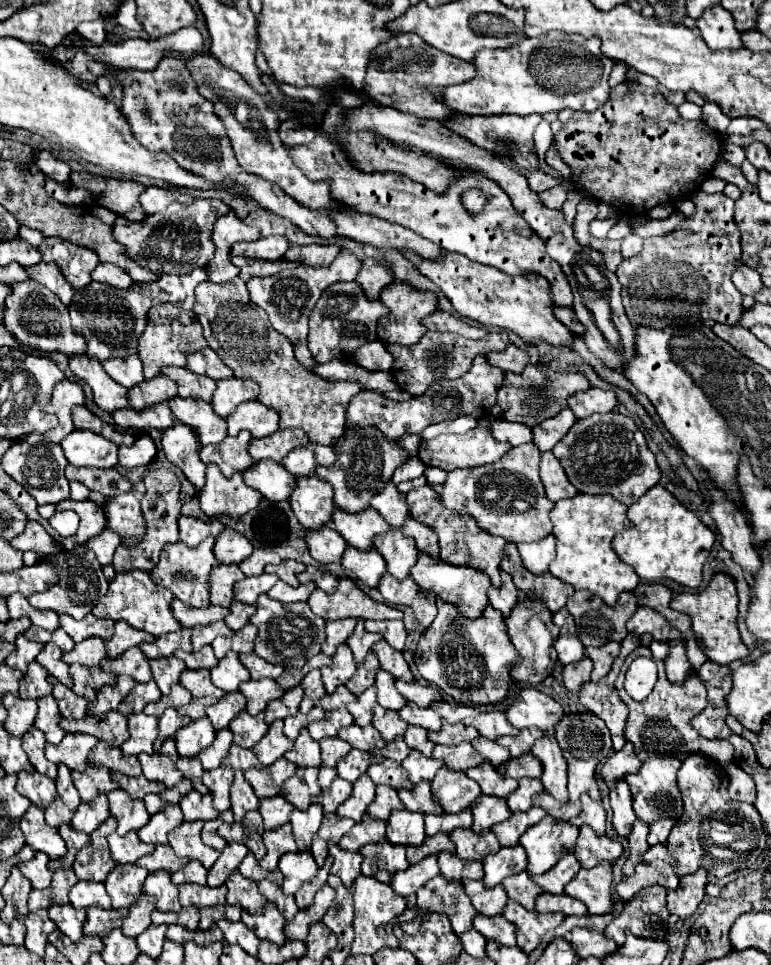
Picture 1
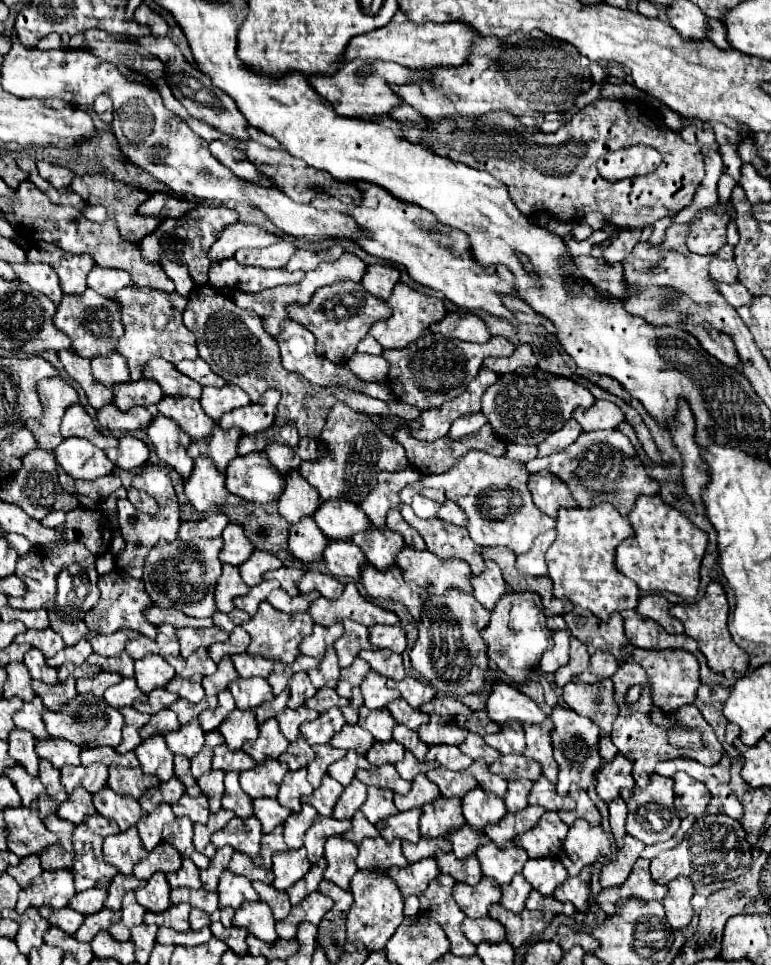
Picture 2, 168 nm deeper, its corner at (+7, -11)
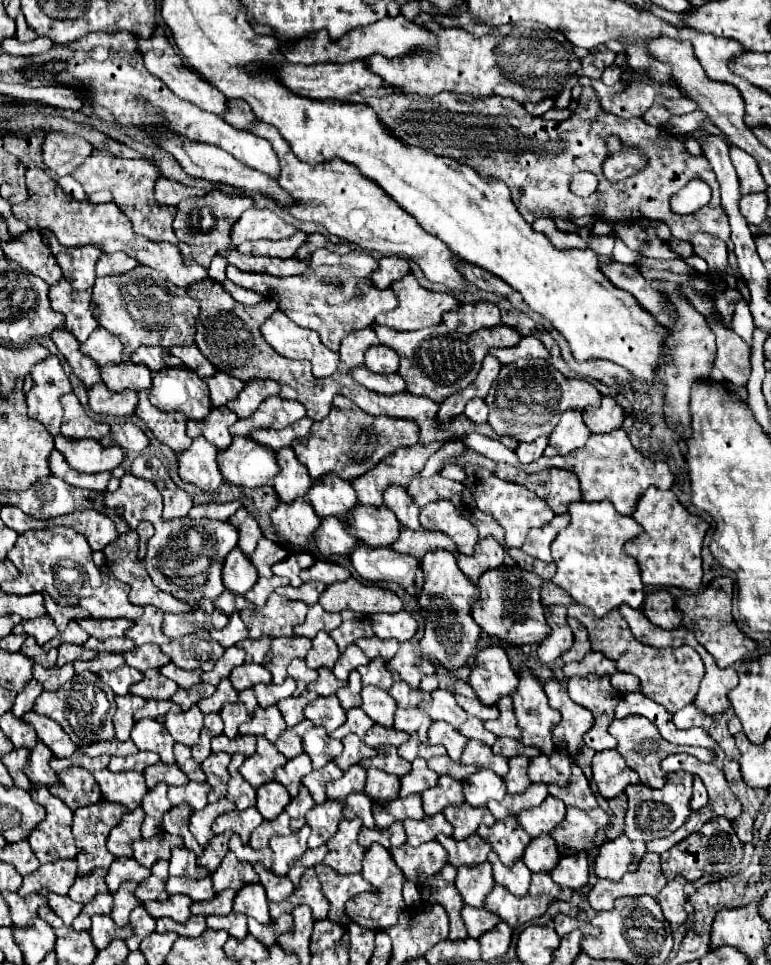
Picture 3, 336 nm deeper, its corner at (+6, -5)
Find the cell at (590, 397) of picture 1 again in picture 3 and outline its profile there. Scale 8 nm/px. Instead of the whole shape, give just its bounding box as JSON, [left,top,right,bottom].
[583,397,625,433]

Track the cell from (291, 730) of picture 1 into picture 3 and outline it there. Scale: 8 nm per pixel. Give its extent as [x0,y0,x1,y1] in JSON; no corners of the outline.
[277,695,307,727]

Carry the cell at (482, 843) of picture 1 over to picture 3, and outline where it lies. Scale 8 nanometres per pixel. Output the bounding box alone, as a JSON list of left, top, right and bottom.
[443,803,495,841]

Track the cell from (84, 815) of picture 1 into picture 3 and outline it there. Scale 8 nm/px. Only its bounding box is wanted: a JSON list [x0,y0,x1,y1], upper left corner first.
[51,765,103,809]

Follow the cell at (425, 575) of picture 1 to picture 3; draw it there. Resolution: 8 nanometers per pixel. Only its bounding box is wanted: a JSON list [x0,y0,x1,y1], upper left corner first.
[393,527,457,559]

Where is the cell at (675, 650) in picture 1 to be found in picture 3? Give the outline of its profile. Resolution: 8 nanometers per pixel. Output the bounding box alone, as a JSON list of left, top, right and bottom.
[569,605,703,713]

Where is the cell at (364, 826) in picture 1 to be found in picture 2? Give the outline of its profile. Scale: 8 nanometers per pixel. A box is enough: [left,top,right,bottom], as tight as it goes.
[344,811,380,845]

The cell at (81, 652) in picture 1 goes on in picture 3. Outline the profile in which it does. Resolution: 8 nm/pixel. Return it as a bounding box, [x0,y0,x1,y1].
[43,621,89,649]

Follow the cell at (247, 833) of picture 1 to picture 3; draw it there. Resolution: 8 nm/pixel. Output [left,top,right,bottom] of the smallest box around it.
[213,807,263,843]

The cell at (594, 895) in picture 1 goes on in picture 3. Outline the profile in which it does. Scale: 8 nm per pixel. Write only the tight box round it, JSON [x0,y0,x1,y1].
[551,853,587,889]

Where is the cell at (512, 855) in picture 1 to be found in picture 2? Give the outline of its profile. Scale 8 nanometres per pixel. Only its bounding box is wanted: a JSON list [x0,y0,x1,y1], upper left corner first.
[476,843,528,885]

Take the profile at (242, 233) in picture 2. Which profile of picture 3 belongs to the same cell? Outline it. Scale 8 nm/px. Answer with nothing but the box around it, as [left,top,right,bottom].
[231,207,297,245]

